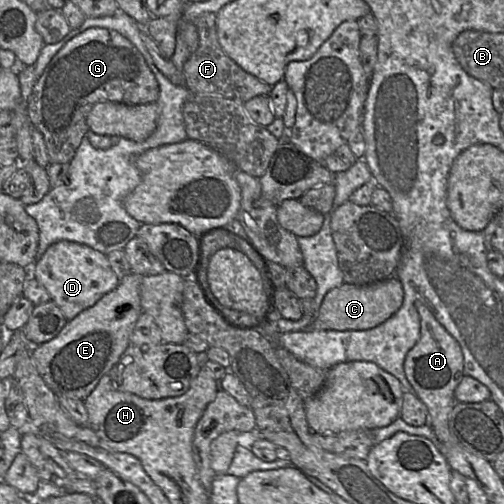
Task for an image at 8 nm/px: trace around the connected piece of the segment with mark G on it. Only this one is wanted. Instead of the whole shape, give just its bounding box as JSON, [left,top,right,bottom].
[27,27,159,163]

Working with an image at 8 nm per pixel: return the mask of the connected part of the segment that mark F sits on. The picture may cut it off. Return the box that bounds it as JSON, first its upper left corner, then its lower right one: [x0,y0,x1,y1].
[183,13,272,103]

